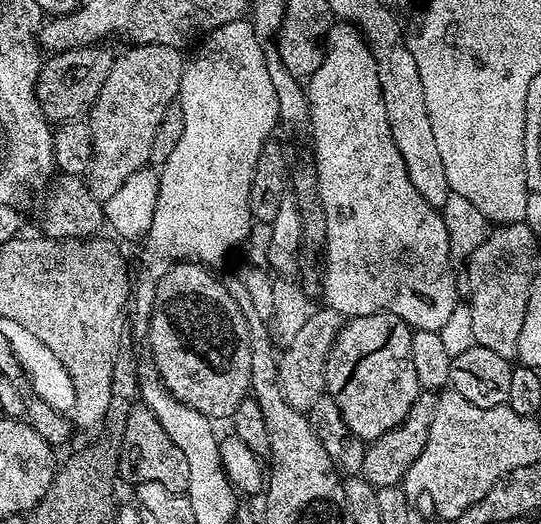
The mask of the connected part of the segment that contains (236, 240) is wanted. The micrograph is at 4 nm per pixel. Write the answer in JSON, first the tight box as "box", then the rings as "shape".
{"box":[130,18,279,339],"shape":[[[245,18],[232,21],[228,25],[220,25],[215,31],[211,31],[209,35],[201,40],[198,52],[194,56],[189,56],[188,62],[182,69],[182,80],[180,81],[180,89],[178,90],[177,106],[181,107],[184,113],[184,134],[180,137],[176,149],[172,149],[172,154],[168,156],[168,161],[160,169],[159,179],[159,197],[156,201],[155,217],[152,219],[150,232],[144,237],[146,245],[142,249],[142,267],[148,271],[152,277],[150,284],[146,287],[147,307],[131,308],[130,322],[135,338],[141,339],[147,336],[149,332],[149,323],[152,306],[156,304],[156,289],[159,287],[159,281],[164,277],[164,273],[168,273],[170,267],[174,267],[177,263],[193,261],[205,265],[207,268],[217,268],[217,263],[222,263],[230,254],[233,253],[234,247],[241,248],[246,242],[248,233],[250,232],[250,182],[252,181],[252,173],[256,169],[256,161],[260,157],[260,149],[271,138],[270,135],[274,131],[274,126],[279,126],[278,102],[276,101],[276,89],[272,89],[272,77],[268,77],[268,65],[266,64],[266,53],[264,50],[263,40],[258,38],[258,34],[254,32],[253,22],[247,21]]]}

